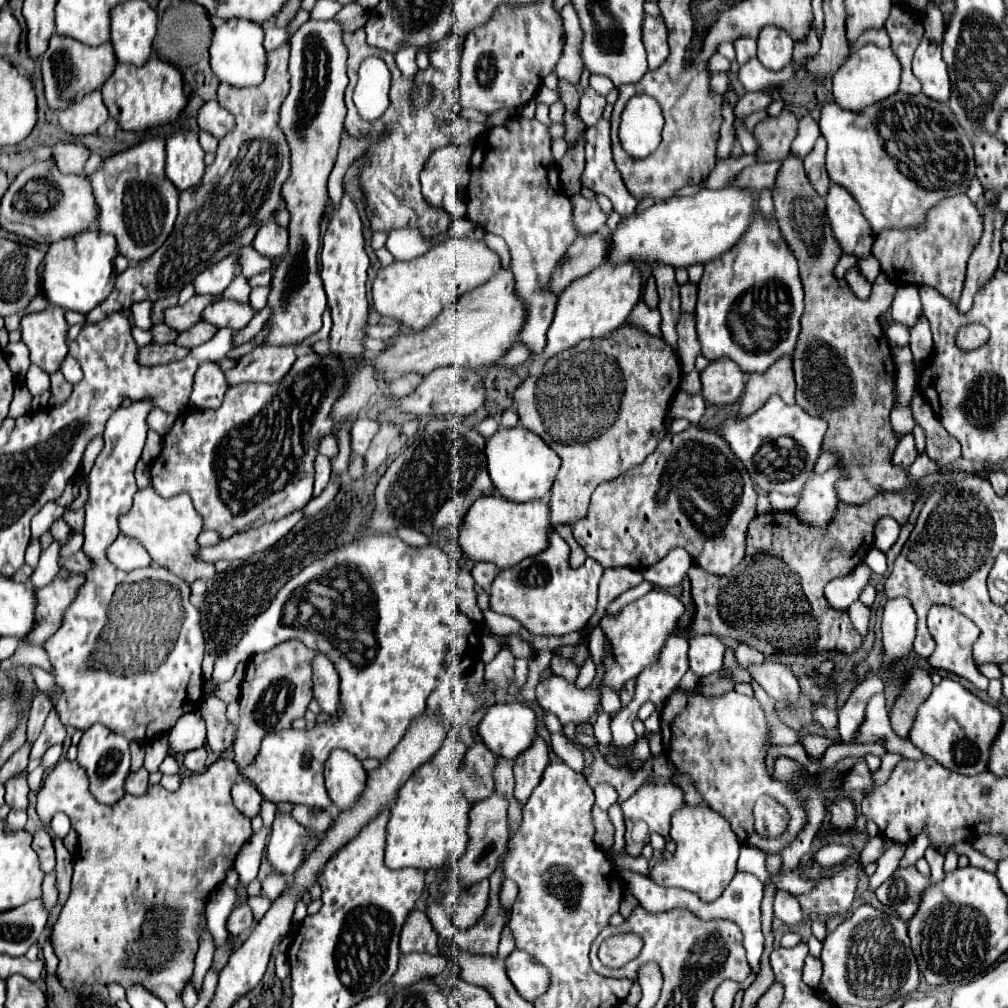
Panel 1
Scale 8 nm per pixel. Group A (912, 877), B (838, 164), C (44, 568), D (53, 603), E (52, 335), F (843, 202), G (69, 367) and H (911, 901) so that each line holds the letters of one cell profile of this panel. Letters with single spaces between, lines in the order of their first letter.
A H
B
C
D
E
F
G

